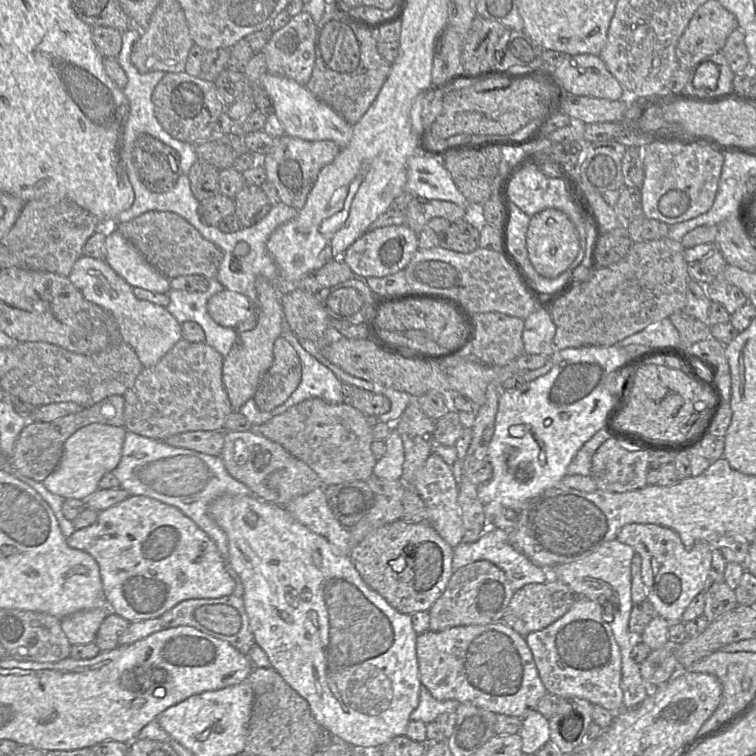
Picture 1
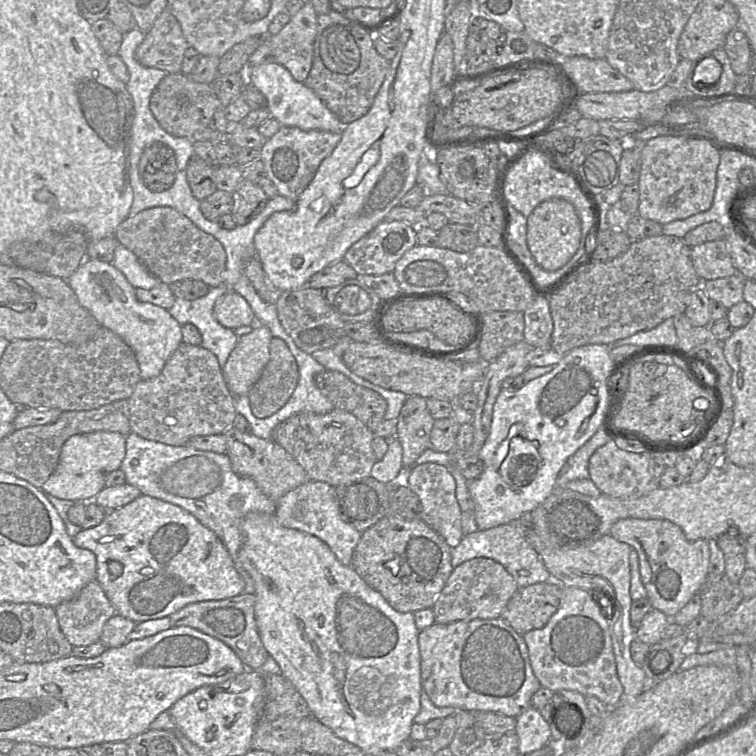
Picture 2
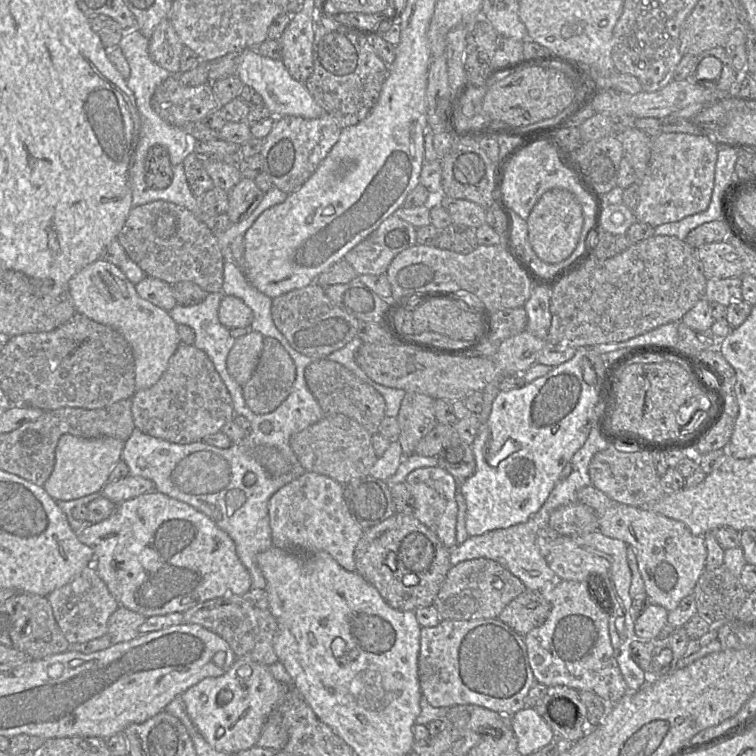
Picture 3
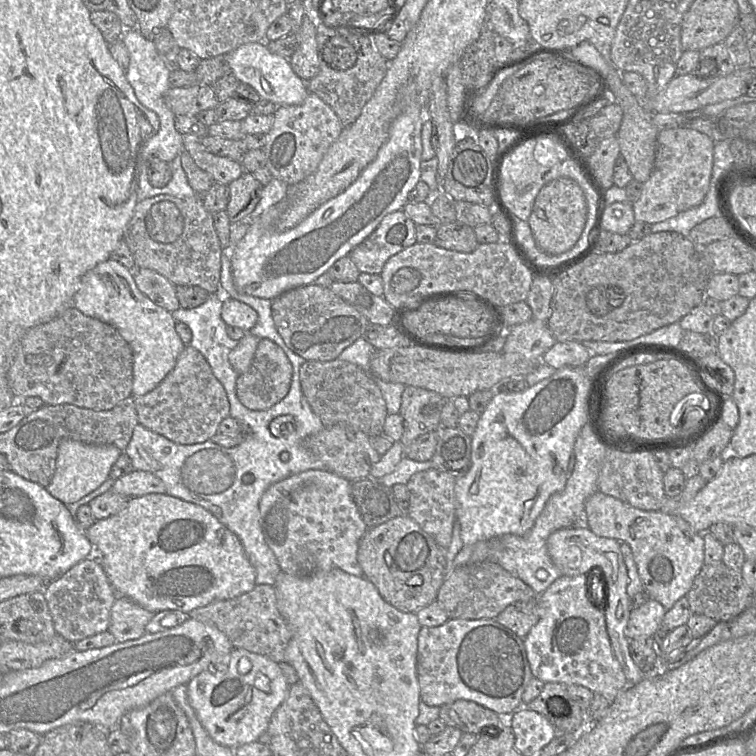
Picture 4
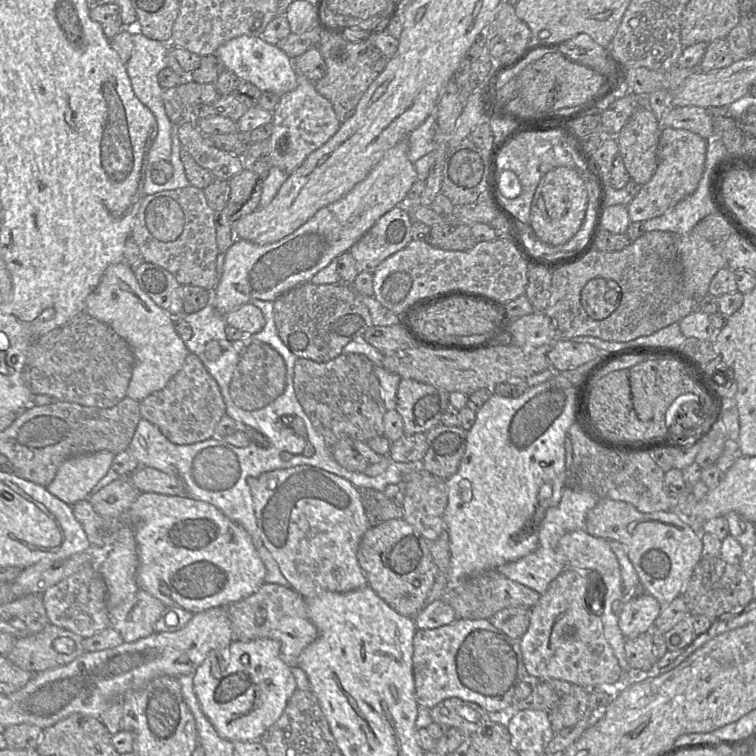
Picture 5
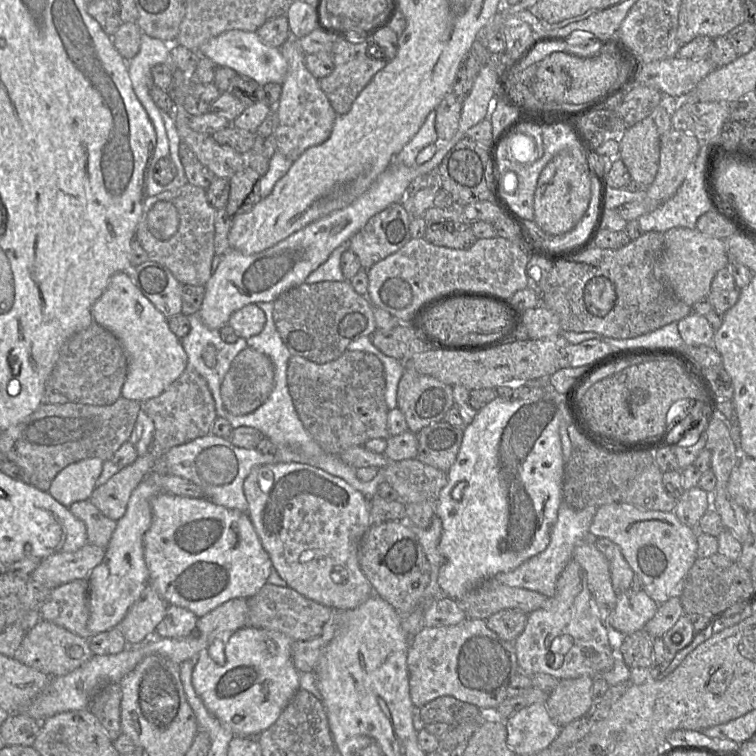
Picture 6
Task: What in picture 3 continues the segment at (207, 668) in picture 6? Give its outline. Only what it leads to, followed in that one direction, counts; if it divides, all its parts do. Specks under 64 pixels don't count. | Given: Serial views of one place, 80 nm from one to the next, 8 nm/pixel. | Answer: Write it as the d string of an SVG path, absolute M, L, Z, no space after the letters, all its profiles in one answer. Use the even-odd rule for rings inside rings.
M236 657L230 669L218 677L207 677L188 688L181 694L186 712L203 738L216 750L235 755L257 744L264 724L282 695L282 684L271 674L269 666L254 662L248 658ZM249 665L251 672L246 678L237 674L238 668Z

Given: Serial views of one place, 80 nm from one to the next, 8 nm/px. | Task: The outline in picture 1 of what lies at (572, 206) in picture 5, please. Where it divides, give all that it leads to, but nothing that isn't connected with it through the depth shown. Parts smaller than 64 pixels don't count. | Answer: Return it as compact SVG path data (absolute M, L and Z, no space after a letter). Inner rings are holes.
M554 208L544 209L530 219L526 232L526 248L529 260L537 273L546 278L556 278L578 255L578 232L565 213Z

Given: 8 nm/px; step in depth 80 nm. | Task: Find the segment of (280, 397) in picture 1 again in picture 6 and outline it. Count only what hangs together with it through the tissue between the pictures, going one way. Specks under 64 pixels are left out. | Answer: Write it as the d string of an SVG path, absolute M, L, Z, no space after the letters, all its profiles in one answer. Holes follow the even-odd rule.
M246 347L232 361L221 384L222 408L232 416L243 416L258 409L270 396L275 385L274 365L265 354Z

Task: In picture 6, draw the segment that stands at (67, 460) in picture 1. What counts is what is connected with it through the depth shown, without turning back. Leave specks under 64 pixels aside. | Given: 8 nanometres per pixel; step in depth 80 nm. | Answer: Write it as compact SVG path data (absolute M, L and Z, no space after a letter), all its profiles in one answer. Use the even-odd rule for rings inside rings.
M89 458L72 463L56 475L47 491L66 507L87 500L96 487L103 463L100 458Z

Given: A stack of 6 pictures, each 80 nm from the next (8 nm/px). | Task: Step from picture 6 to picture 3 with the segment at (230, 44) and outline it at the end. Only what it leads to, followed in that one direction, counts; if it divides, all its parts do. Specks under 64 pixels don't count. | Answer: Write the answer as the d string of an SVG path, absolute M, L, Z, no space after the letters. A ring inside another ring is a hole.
M245 49L239 53L236 75L244 85L250 86L262 96L271 117L299 116L314 119L327 114L310 94L305 83L291 76L282 60L262 56L256 49Z

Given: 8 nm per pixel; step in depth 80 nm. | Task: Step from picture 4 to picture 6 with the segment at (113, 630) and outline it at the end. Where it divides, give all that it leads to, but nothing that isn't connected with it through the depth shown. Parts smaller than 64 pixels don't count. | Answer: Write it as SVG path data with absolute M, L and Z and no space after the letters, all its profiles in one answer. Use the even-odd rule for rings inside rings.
M147 585L116 628L121 631L128 645L137 645L156 636L156 627L168 606L155 589Z

